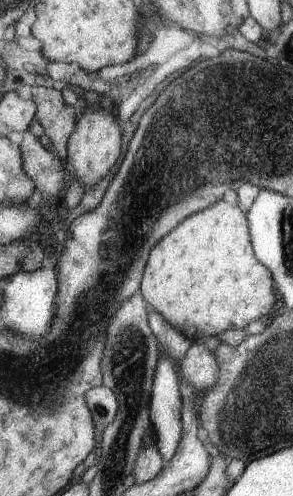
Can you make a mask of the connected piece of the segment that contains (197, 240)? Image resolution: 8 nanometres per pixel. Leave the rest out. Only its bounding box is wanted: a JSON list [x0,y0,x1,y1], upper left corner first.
[138,200,274,342]

